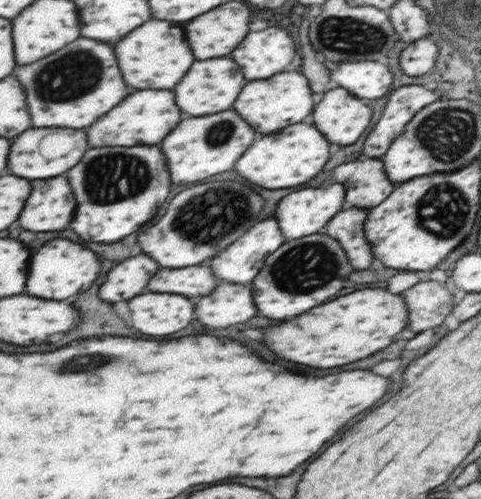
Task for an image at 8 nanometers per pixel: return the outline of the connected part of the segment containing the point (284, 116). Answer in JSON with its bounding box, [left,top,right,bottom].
[237,72,313,134]

